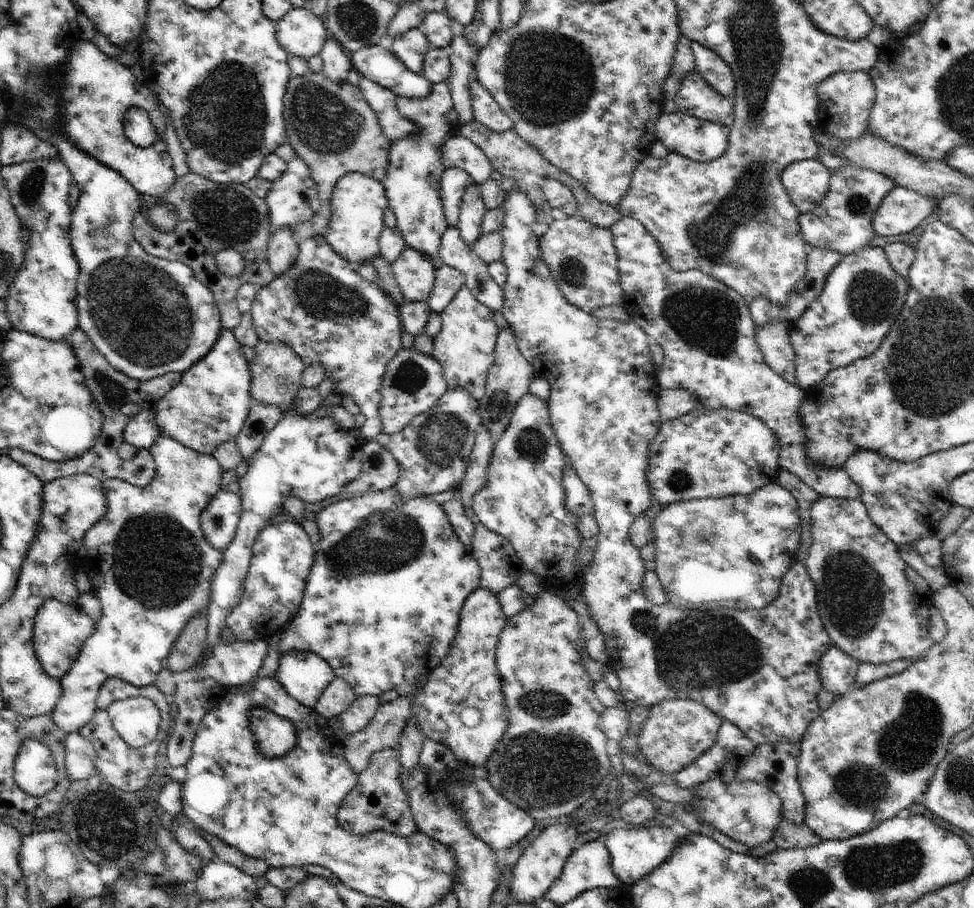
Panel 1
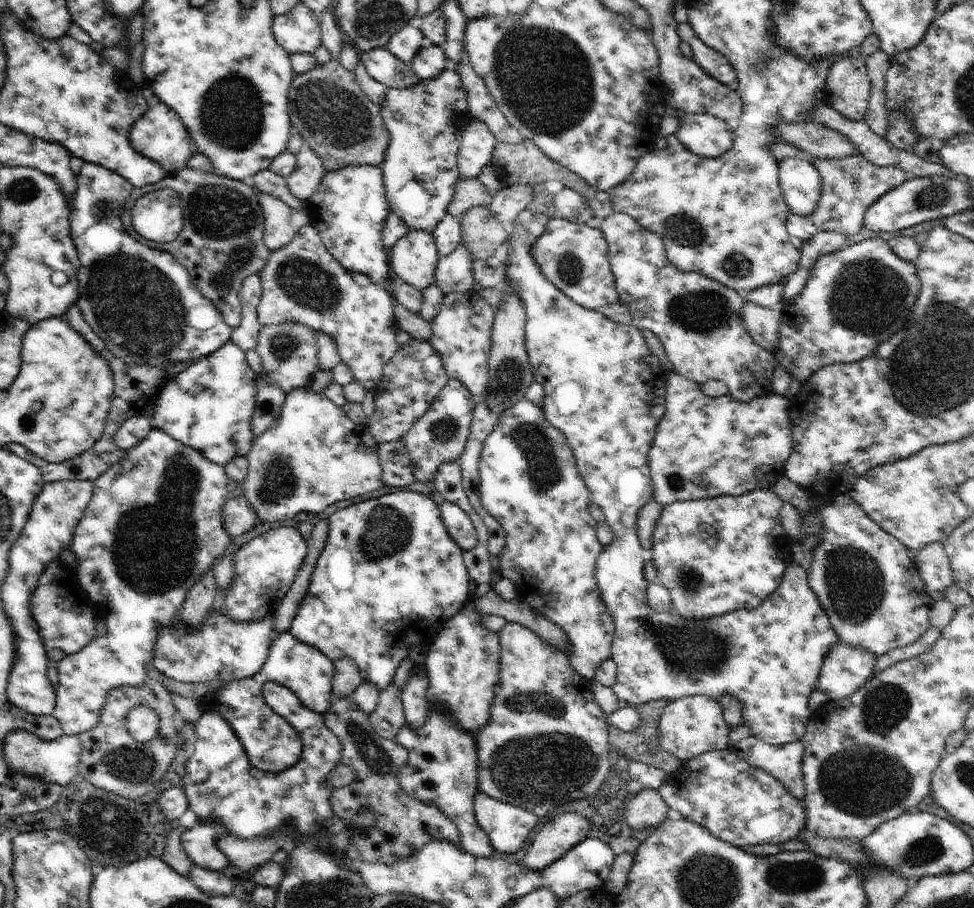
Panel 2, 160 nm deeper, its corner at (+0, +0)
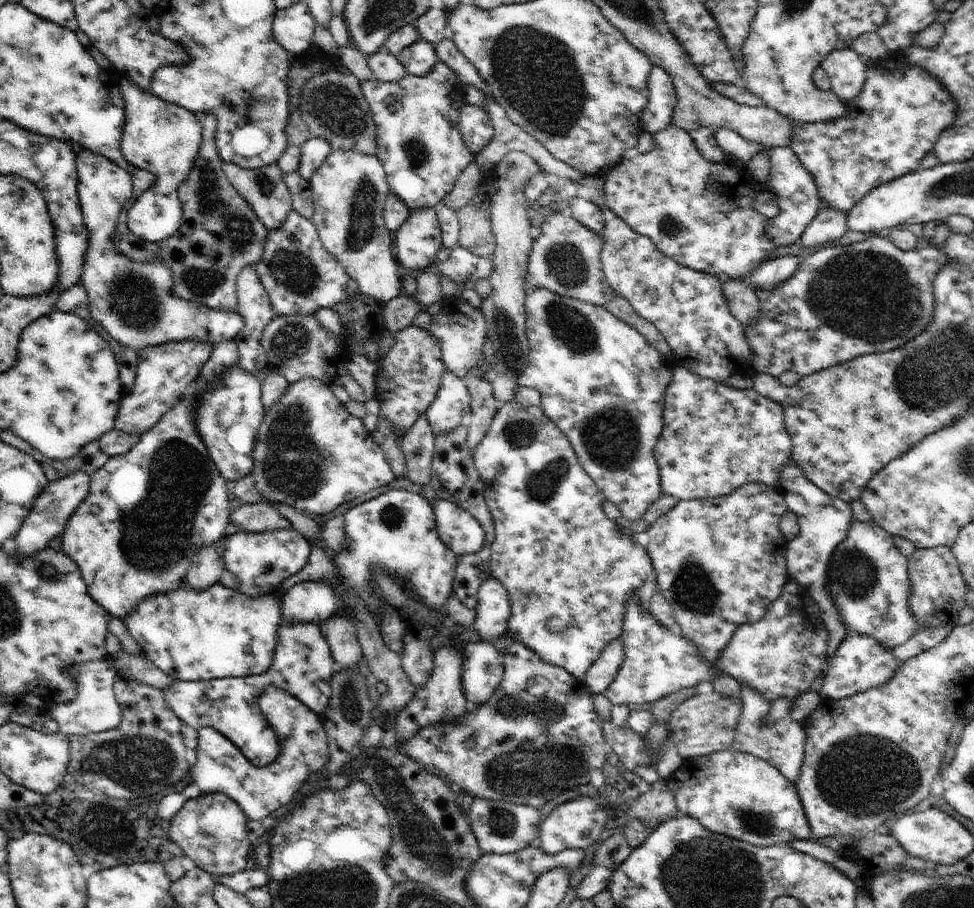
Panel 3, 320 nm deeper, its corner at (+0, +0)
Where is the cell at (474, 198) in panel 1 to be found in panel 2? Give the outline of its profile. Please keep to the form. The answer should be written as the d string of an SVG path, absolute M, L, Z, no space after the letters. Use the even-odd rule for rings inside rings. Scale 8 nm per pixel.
M462 242L455 251L447 256L440 256L435 270L434 284L445 294L457 293L459 290L472 290L475 280L472 276L474 258Z

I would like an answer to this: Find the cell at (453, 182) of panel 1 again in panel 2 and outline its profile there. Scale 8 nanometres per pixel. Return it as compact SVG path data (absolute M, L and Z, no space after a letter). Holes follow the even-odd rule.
M472 119L467 124L462 133L460 148L458 151L457 161L459 166L459 180L457 184L464 179L477 178L480 171L485 166L491 164L492 153L494 152L497 143L496 137L490 132L486 123L483 123L478 119Z

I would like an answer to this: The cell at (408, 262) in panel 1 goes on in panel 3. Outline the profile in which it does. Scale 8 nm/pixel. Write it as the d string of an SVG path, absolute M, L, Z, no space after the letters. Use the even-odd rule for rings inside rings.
M422 207L411 212L405 223L394 232L394 254L401 271L417 276L435 262L437 252L444 248L438 208Z

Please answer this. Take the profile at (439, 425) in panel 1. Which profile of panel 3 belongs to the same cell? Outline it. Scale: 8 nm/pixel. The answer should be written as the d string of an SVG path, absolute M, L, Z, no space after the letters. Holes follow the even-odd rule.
M446 369L441 376L440 388L430 404L426 416L434 436L454 430L467 421L471 394L464 379Z

